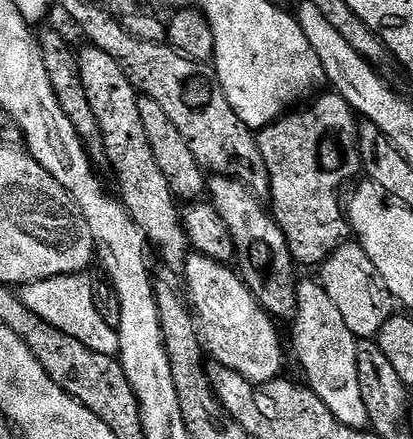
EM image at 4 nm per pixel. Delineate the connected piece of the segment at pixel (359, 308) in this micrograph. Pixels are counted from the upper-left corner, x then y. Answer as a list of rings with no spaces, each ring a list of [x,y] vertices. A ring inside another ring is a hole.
[[[346,241],[331,252],[319,268],[319,282],[327,289],[327,297],[339,309],[343,321],[347,321],[347,329],[357,336],[358,340],[373,339],[387,325],[387,321],[395,313],[393,294],[387,289],[387,281],[375,269],[371,257],[356,241]]]

